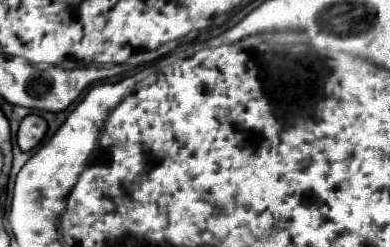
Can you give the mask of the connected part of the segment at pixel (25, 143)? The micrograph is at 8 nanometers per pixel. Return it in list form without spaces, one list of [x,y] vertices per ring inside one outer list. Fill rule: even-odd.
[[[27,115],[21,125],[19,125],[19,131],[17,131],[17,143],[23,151],[29,151],[33,149],[35,145],[41,143],[41,139],[45,137],[47,133],[47,121],[41,117],[41,115]]]

